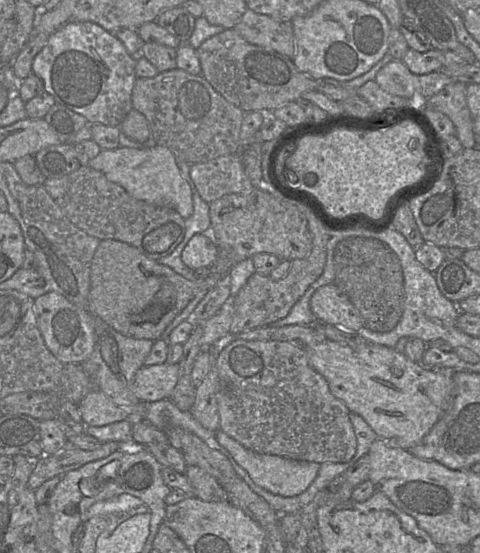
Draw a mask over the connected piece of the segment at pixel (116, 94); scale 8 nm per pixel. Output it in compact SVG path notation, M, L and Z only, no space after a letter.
M68 21L49 36L43 49L35 56L32 73L39 77L44 89L55 100L87 119L88 124L119 127L132 108L132 90L136 80L136 58L131 56L123 43L99 25L87 21Z

